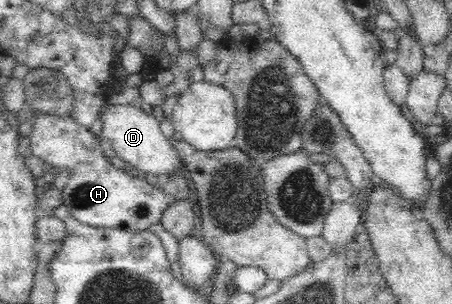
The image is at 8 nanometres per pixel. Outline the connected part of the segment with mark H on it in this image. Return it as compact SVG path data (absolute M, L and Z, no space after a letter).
M34 111L29 120L33 123L33 130L28 136L32 154L40 158L42 163L56 167L56 171L68 171L69 180L61 191L61 204L68 208L76 221L95 228L122 229L130 233L146 230L150 225L160 223L162 214L171 201L163 188L156 188L149 179L138 179L125 170L114 167L110 159L104 155L100 140L91 130L82 127L72 117L58 117L53 113Z

